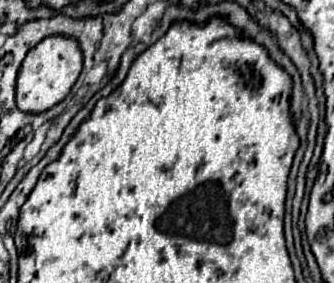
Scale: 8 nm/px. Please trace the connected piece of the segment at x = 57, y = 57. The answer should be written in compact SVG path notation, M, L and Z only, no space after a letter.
M48 35L38 41L24 57L16 79L18 109L28 113L42 113L60 103L82 71L82 51L76 39L66 35Z

